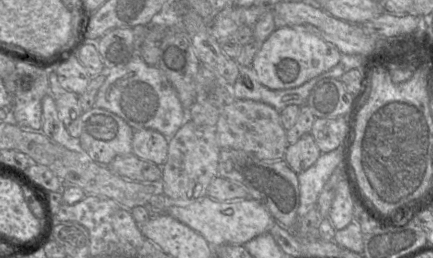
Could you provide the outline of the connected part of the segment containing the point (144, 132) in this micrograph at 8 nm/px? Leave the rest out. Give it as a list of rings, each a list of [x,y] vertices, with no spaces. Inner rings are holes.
[[[136,129],[132,139],[132,152],[140,159],[163,167],[166,162],[169,139],[153,129]]]

